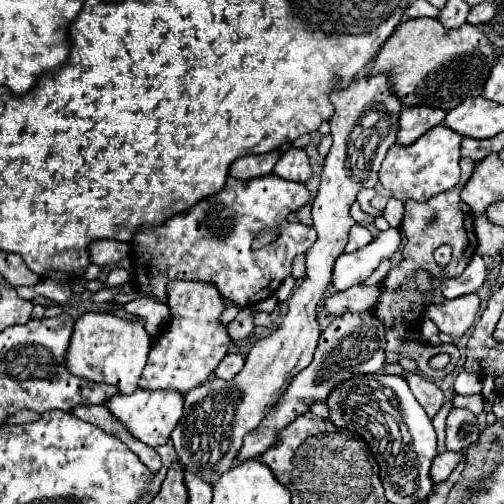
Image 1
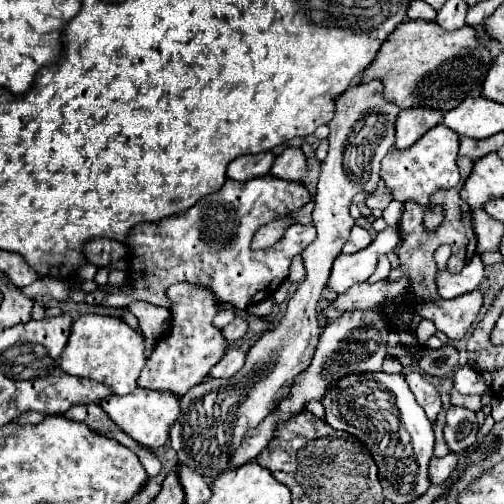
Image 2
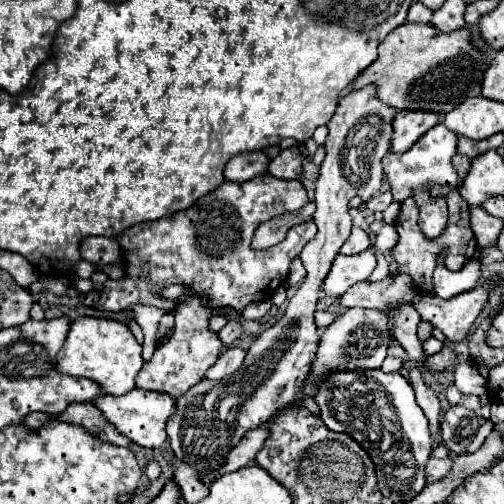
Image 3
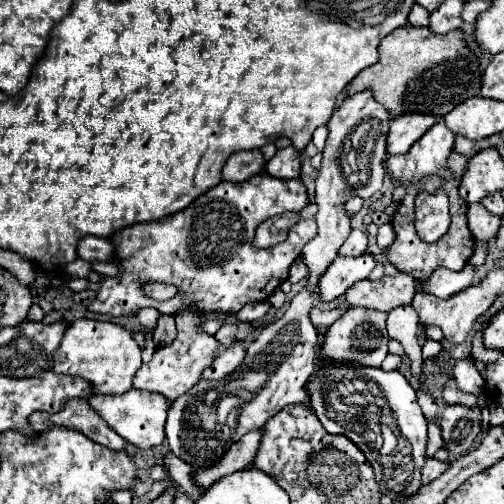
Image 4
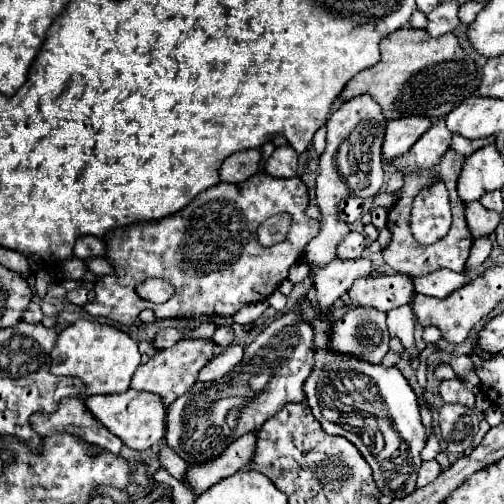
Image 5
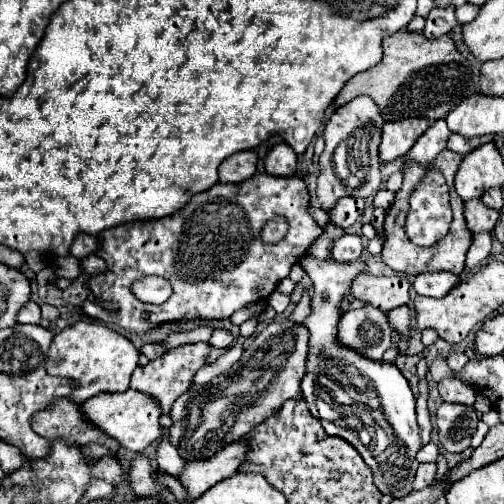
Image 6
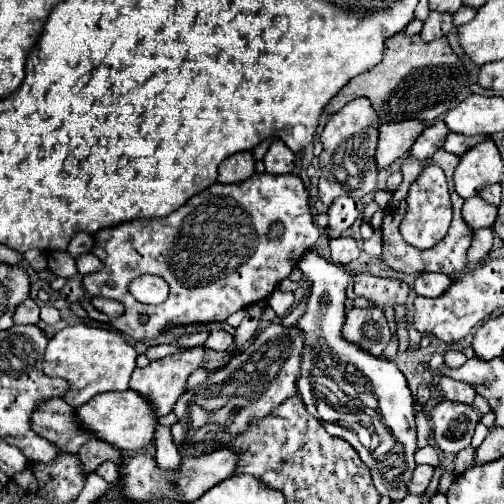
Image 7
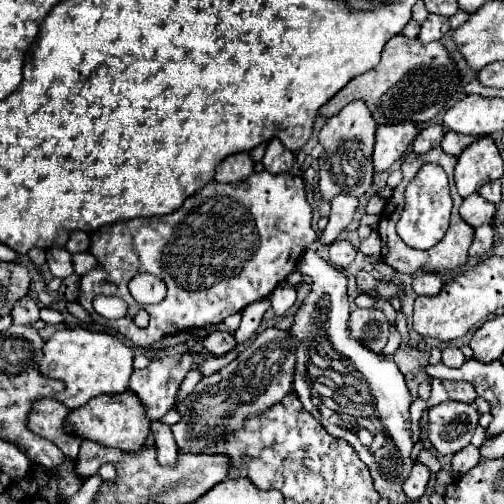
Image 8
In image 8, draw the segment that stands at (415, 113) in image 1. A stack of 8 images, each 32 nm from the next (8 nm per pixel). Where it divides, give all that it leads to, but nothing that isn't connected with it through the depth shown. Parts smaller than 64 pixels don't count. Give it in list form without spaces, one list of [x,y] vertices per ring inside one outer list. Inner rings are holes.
[[[400,122],[378,126],[376,130],[376,148],[374,148],[374,164],[376,172],[388,170],[396,160],[404,158],[408,146],[414,142],[420,132],[418,122]]]

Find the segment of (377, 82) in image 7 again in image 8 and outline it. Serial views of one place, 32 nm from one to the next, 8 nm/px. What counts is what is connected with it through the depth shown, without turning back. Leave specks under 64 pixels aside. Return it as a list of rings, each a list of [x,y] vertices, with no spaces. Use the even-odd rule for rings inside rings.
[[[404,34],[392,36],[384,46],[382,60],[376,68],[352,78],[348,88],[342,88],[326,106],[320,108],[320,116],[334,116],[352,100],[366,100],[368,108],[372,108],[372,116],[376,116],[378,124],[396,124],[404,120],[414,122],[430,122],[440,112],[452,108],[456,100],[466,96],[462,76],[456,70],[456,62],[450,56],[448,48],[438,40],[430,44],[422,44],[418,38],[406,38]]]

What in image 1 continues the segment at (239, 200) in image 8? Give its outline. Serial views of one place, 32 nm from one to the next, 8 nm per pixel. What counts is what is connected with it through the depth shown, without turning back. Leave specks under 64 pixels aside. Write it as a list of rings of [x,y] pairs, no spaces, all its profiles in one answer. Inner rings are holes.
[[[268,174],[268,176],[260,176],[252,180],[228,178],[226,186],[218,194],[196,202],[190,210],[166,220],[162,226],[144,226],[142,230],[136,232],[132,240],[132,260],[134,260],[134,284],[138,284],[140,292],[120,296],[114,302],[126,304],[128,300],[134,300],[136,296],[152,296],[156,300],[166,302],[164,288],[168,280],[176,280],[176,278],[212,282],[218,286],[220,294],[226,296],[226,300],[232,300],[242,308],[270,298],[278,290],[282,280],[290,276],[294,256],[304,254],[316,242],[316,230],[312,226],[290,224],[286,220],[286,216],[292,210],[302,208],[308,202],[308,198],[310,198],[310,192],[304,184],[284,180],[276,174]],[[264,228],[276,228],[278,236],[274,242],[266,244],[264,248],[254,250],[252,242]]]

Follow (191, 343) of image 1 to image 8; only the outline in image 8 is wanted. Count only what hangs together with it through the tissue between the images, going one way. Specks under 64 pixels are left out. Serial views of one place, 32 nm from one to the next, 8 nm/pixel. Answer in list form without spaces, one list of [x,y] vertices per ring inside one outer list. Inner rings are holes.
[[[140,274],[130,282],[130,294],[140,304],[156,304],[166,296],[166,284],[164,280],[152,276],[152,274]],[[180,354],[152,360],[144,370],[134,370],[130,378],[130,390],[140,396],[140,402],[148,410],[148,418],[160,420],[174,404],[180,392],[180,384],[186,374],[196,368],[202,354]]]

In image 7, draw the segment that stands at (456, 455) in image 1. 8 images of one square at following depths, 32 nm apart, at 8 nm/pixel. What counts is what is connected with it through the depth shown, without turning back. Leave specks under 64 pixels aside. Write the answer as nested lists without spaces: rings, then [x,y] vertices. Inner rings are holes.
[[[420,464],[416,466],[416,472],[412,476],[412,484],[410,484],[410,494],[420,494],[428,488],[430,480],[432,480],[432,474],[434,474],[434,468],[428,466],[428,464]]]

